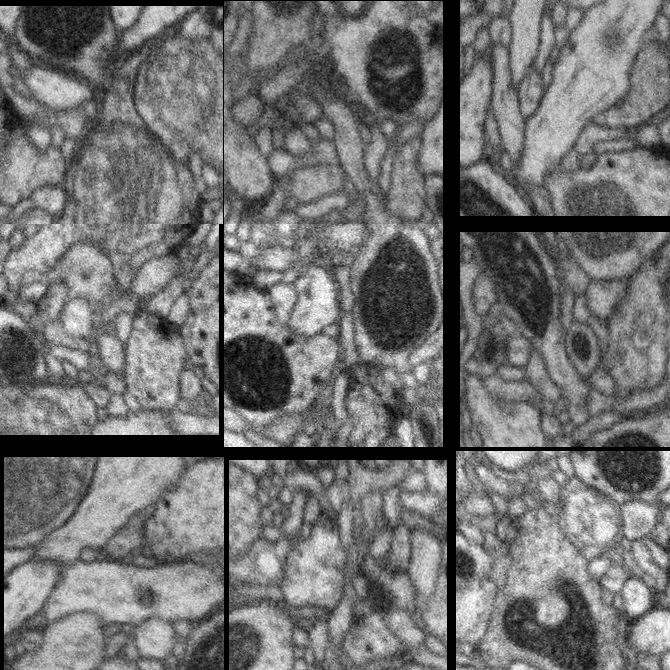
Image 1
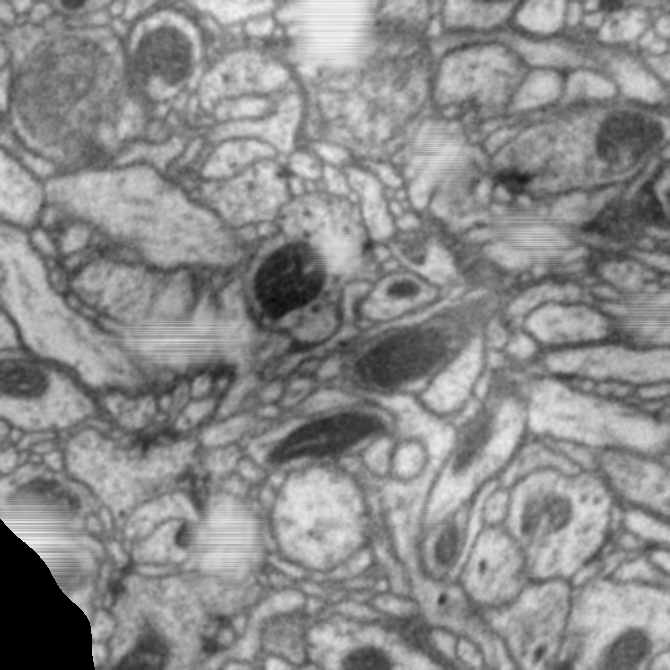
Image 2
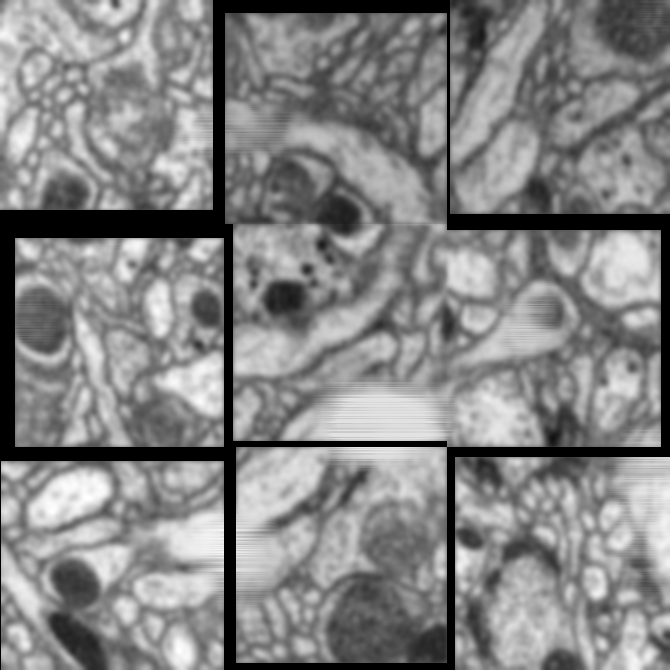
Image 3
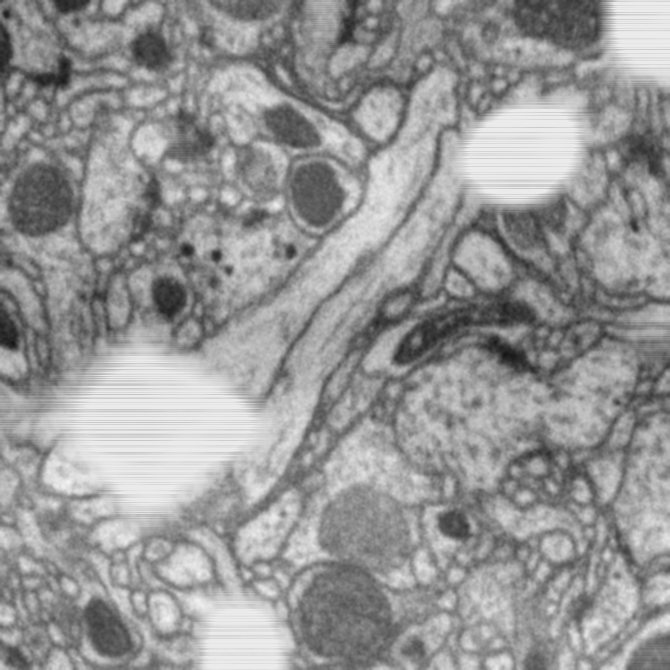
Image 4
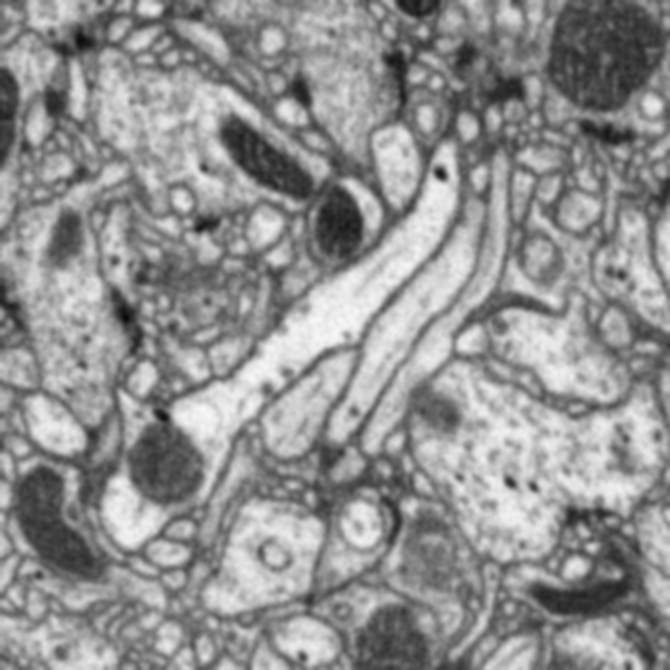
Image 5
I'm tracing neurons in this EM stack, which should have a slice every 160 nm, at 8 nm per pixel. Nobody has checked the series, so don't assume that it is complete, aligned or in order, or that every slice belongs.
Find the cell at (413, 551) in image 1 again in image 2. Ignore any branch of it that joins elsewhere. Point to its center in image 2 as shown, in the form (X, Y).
(179, 505)

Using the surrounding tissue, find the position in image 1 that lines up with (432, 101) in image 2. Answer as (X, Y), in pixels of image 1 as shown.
(160, 151)

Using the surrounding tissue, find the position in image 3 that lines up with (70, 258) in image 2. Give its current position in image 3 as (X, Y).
(132, 484)

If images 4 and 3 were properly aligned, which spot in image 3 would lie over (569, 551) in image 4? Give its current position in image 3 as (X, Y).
(599, 580)

